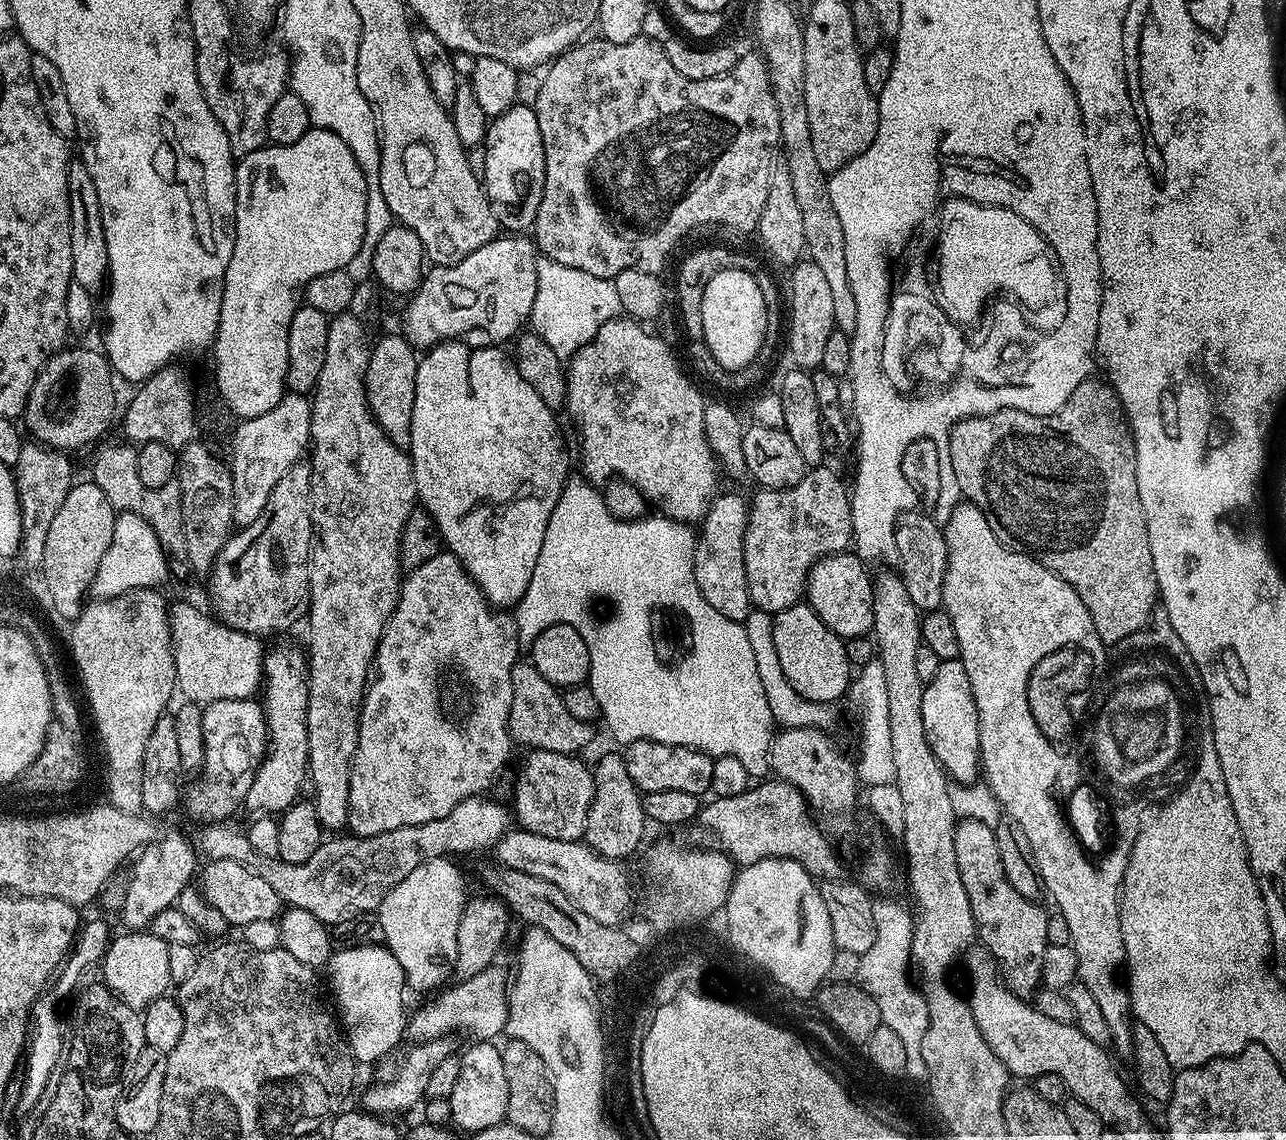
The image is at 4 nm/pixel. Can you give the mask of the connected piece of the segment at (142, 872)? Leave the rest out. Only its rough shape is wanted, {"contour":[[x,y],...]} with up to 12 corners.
{"contour":[[157,835],[135,857],[120,916],[144,930],[197,875],[193,841]]}

